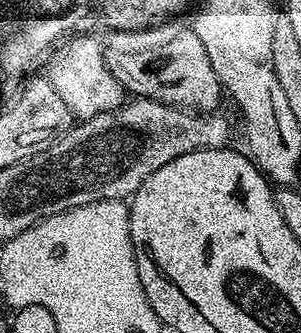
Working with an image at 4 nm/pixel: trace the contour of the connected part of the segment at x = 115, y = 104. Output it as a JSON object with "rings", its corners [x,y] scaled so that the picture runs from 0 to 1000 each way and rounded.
{"rings":[[[316,105],[246,108],[183,150],[150,204],[156,240],[176,249],[176,273],[203,285],[216,321],[229,321],[239,354],[286,357],[392,327],[415,300],[409,255],[349,201],[342,135]]]}

